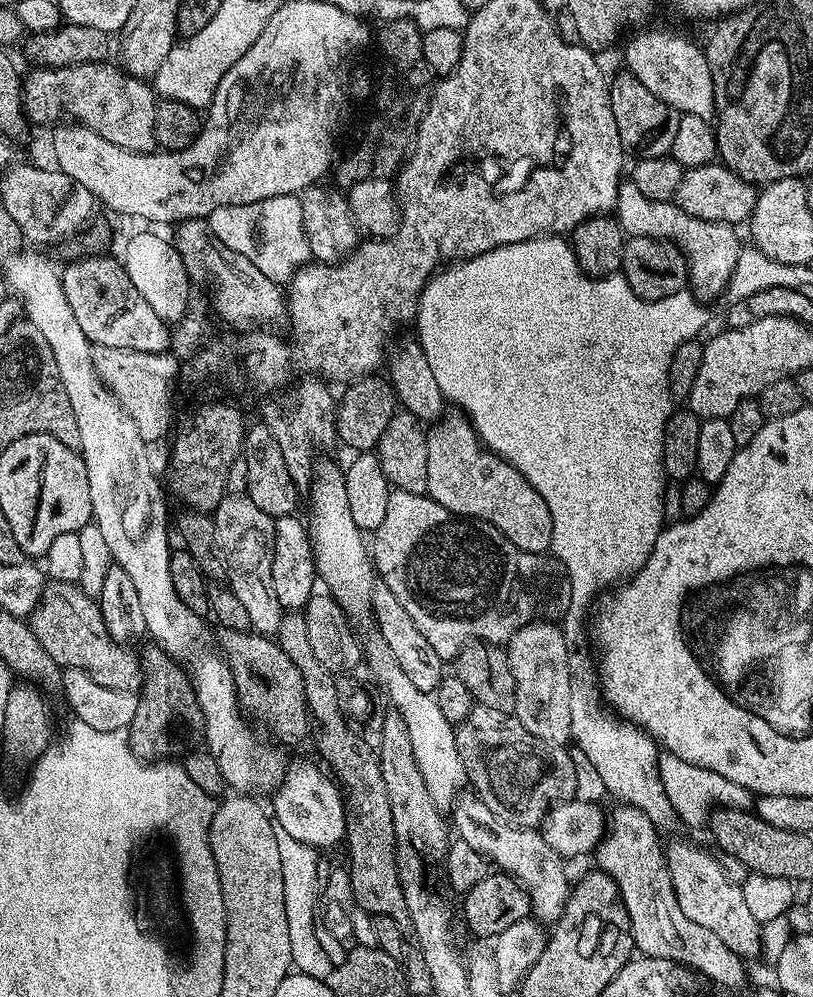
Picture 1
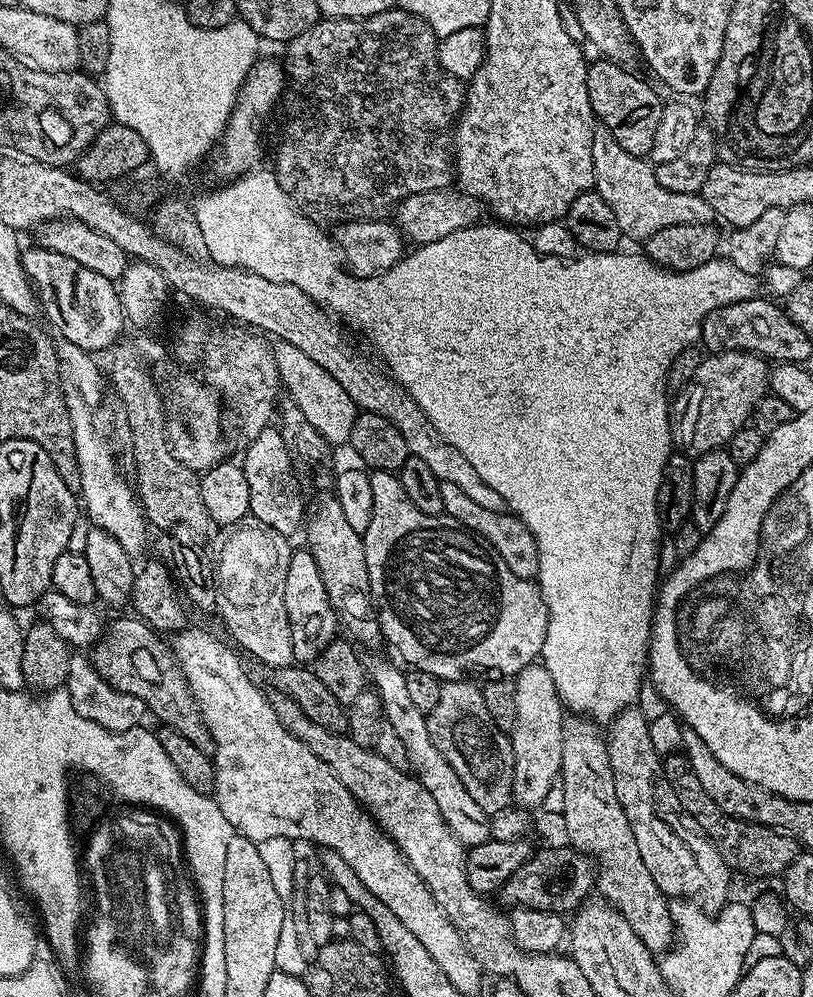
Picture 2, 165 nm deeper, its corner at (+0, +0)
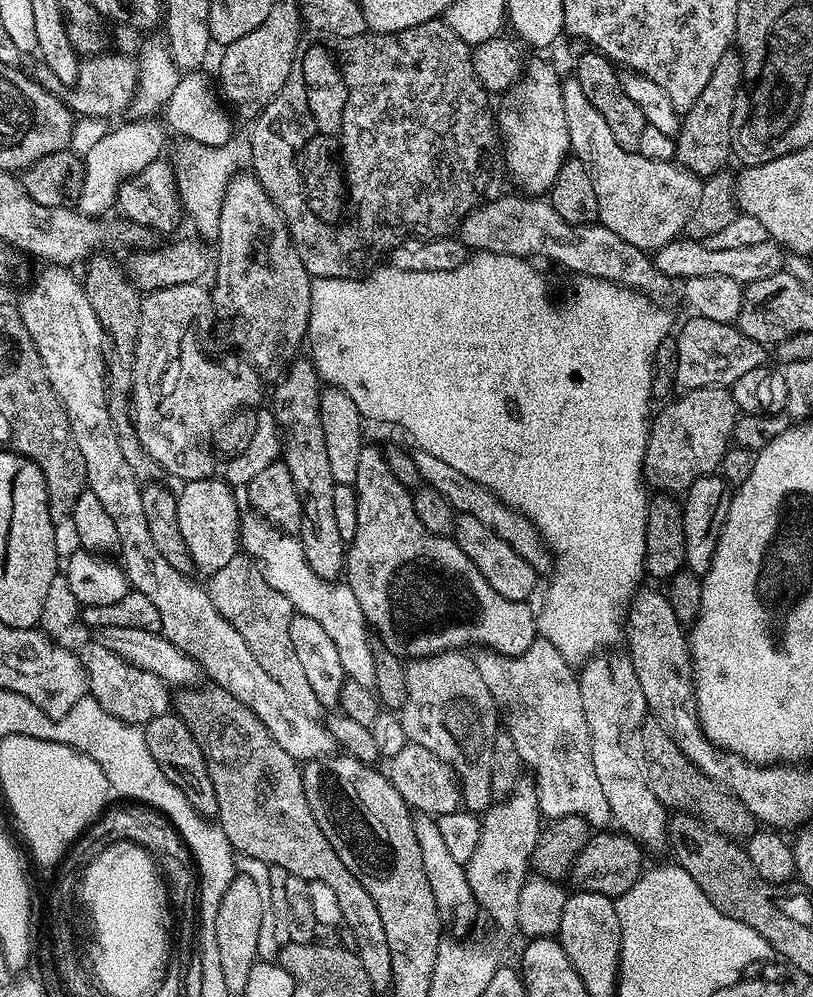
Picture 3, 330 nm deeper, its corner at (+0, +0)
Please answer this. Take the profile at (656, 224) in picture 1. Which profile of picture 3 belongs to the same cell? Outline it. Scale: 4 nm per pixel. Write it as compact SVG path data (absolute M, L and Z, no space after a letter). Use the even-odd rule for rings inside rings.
M568 78L563 86L571 151L575 159L588 167L590 178L594 178L599 223L614 230L614 234L630 242L630 246L645 250L661 248L677 239L704 196L704 180L671 160L654 162L654 158L646 158L639 150L627 152L614 142L606 118L594 110L580 83L575 78Z

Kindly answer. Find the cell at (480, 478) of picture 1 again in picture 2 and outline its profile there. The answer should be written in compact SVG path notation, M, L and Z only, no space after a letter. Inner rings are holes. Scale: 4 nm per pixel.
M441 484L440 489L442 490L444 515L449 520L459 524L461 528L467 528L488 547L494 549L502 558L502 562L506 562L506 566L510 566L510 570L515 576L523 580L536 580L538 574L536 536L530 534L528 527L517 516L504 510L498 512L486 510L484 506L478 506L478 502L472 502L462 490L458 490L458 486L453 484Z

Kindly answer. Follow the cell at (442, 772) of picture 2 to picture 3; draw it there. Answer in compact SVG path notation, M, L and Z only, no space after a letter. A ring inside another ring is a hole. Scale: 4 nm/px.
M248 514L240 522L241 549L258 565L265 580L273 588L279 590L299 615L314 618L330 638L334 638L334 646L338 650L338 658L342 658L342 666L347 679L358 682L370 689L377 687L376 652L368 641L370 628L362 614L362 606L358 606L358 598L354 598L354 590L346 582L323 580L308 565L304 547L295 535L282 532L261 516Z

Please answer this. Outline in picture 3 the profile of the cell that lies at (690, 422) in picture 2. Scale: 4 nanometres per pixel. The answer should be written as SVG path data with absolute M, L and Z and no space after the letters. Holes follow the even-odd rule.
M727 387L693 388L680 395L671 402L665 403L661 407L665 407L661 412L659 409L655 413L648 433L648 445L644 455L644 479L649 489L660 494L687 493L688 487L698 478L713 475L719 469L722 458L733 443L732 431L736 425L738 409Z

